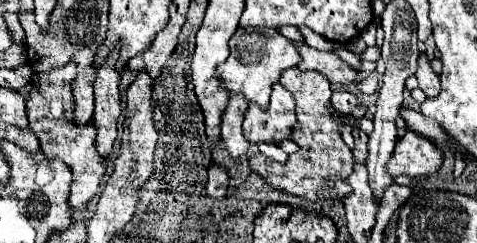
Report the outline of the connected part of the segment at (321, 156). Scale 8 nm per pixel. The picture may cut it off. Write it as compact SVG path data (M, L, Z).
M291 67L283 71L281 85L289 89L297 101L297 131L293 131L293 141L301 147L295 155L289 155L287 163L275 163L269 157L255 155L253 157L253 171L265 177L269 185L275 189L301 195L307 199L319 199L319 197L335 197L343 199L349 195L349 185L345 185L345 175L353 171L353 153L343 143L339 135L337 121L333 121L333 115L329 113L329 99L331 99L331 85L321 73L303 73L297 67Z

